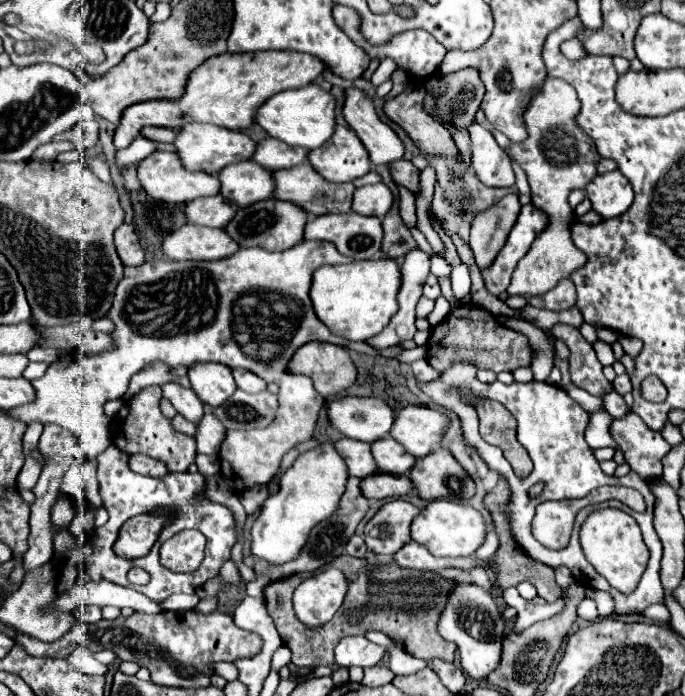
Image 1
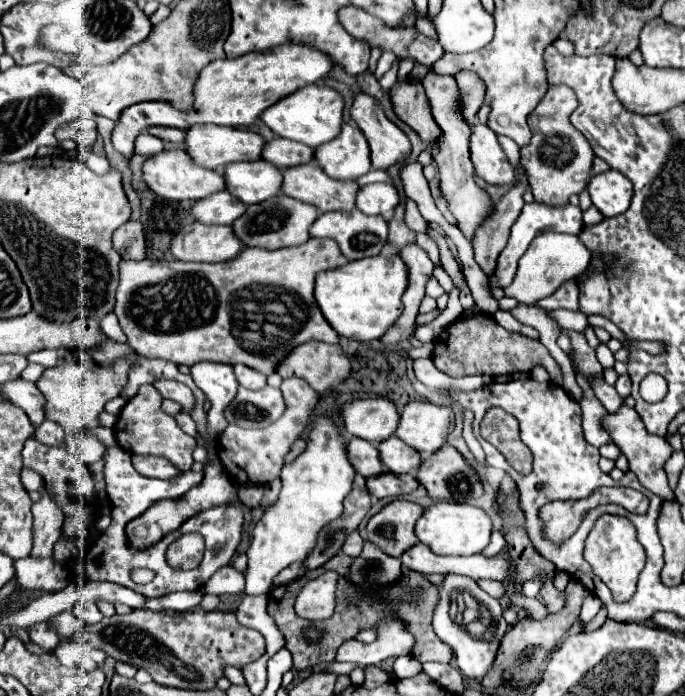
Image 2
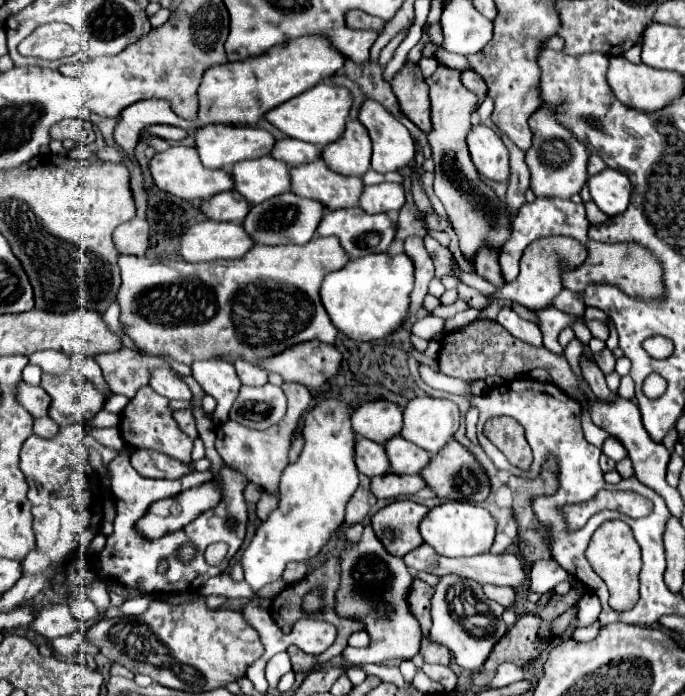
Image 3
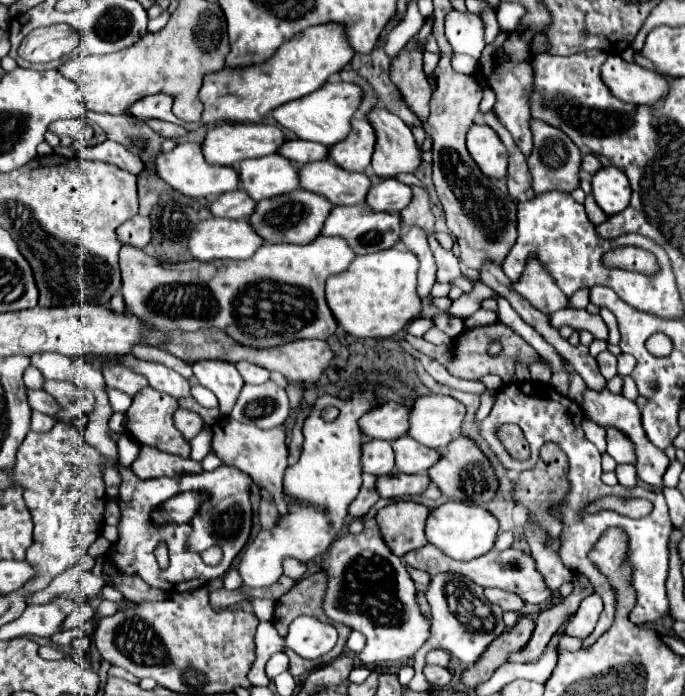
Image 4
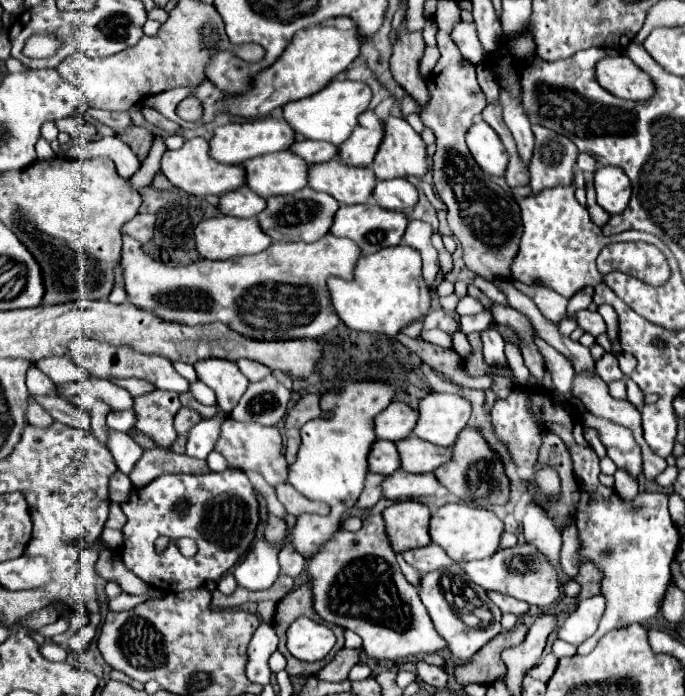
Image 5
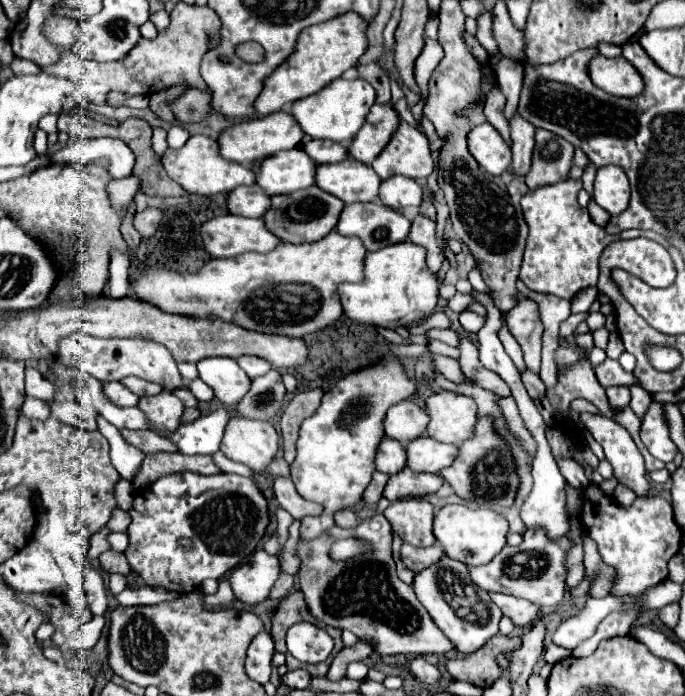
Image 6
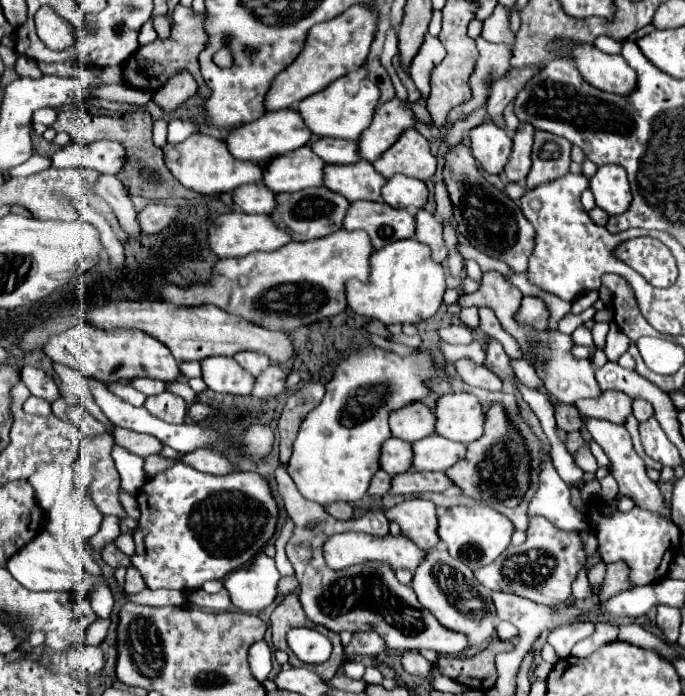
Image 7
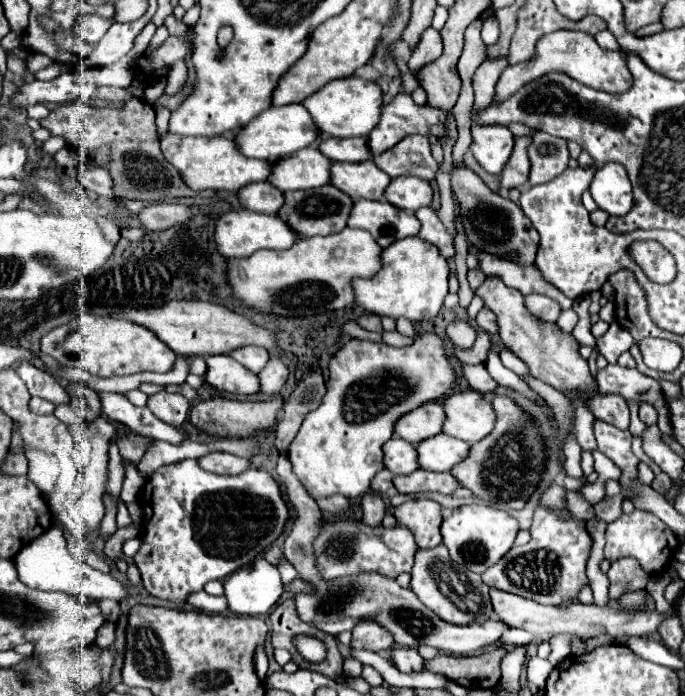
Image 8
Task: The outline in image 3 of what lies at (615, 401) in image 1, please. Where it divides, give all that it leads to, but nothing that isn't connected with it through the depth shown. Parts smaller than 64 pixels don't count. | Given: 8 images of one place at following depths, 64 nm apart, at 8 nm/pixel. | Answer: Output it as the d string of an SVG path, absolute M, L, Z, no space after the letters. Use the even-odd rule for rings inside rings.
M584 354L580 356L580 370L582 370L582 376L586 380L586 384L590 386L590 390L600 398L600 400L614 400L616 394L610 392L610 388L606 386L606 378L604 374L600 372L600 368L596 366L596 362L592 362L590 358L586 358Z

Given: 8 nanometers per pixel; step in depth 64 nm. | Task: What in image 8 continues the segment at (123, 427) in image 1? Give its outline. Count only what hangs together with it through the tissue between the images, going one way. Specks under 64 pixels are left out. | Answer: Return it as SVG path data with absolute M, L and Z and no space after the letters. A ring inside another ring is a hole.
M158 392L148 398L148 408L166 424L182 426L182 422L188 418L190 402L182 394L170 394L170 392Z

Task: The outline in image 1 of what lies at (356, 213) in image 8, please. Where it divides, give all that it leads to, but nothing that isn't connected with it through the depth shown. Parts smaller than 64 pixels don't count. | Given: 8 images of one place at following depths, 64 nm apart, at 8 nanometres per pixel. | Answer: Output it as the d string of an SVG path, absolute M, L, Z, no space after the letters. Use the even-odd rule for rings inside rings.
M356 212L324 214L324 216L312 218L306 224L304 238L306 240L326 240L326 242L336 244L342 256L348 256L354 260L370 260L380 252L380 246L382 246L382 222L376 216L362 216Z

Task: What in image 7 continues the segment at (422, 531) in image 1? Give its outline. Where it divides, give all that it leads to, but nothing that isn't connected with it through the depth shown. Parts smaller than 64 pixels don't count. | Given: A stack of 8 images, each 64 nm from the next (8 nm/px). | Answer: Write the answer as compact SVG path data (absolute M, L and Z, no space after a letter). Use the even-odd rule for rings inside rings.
M454 506L454 508L448 508L446 514L440 516L438 534L440 534L440 540L446 544L452 558L462 560L472 570L478 570L486 564L492 564L510 546L514 524L504 514L488 506L474 506L474 508Z

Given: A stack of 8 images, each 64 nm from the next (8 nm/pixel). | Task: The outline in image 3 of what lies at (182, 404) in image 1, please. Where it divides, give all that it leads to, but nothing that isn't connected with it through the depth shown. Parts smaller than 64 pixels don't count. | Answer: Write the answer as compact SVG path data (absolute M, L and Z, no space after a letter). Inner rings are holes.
M152 368L150 386L166 398L192 398L188 384L168 368Z

